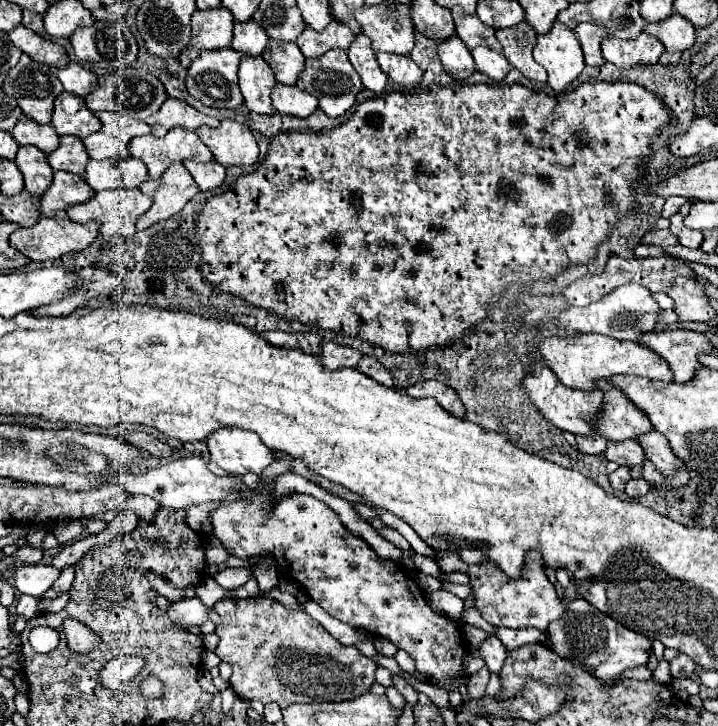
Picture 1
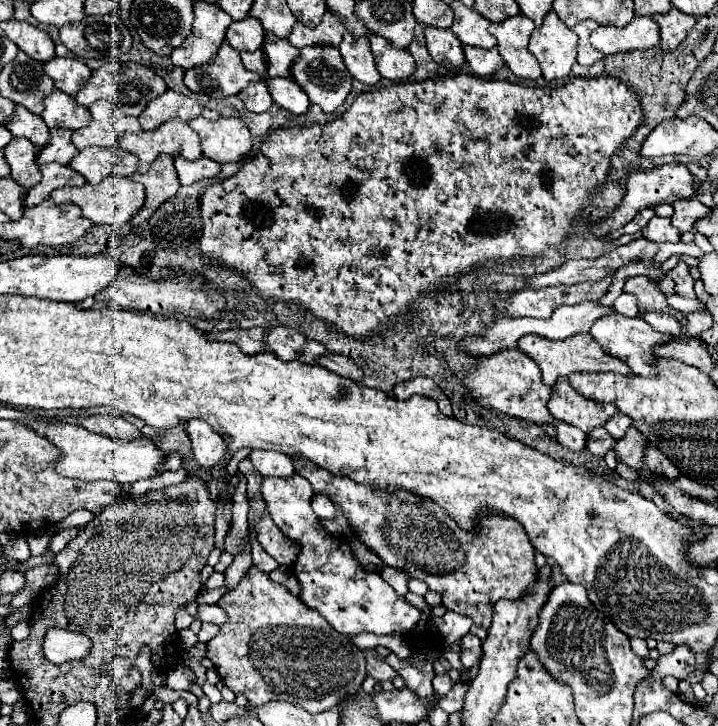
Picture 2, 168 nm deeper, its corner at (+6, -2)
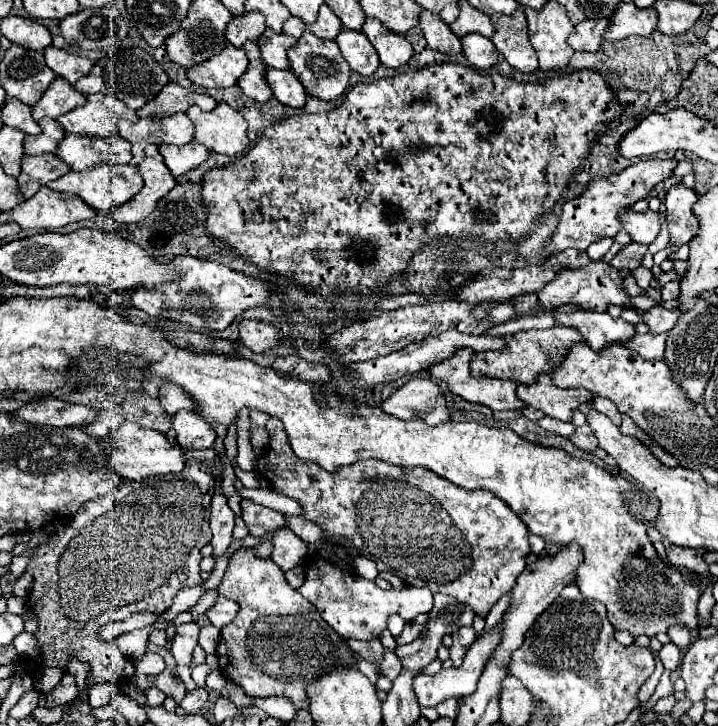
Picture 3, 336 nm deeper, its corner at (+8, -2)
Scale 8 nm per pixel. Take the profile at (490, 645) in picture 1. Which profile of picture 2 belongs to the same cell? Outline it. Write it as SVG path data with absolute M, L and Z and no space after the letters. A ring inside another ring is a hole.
M465 634L459 642L461 646L461 664L463 668L471 668L479 662L481 658L481 640L475 634Z

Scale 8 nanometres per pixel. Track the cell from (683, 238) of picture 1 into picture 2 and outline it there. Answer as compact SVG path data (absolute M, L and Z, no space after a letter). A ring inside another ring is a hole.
M653 216L641 230L643 238L649 242L679 242L679 230L671 224L671 218Z

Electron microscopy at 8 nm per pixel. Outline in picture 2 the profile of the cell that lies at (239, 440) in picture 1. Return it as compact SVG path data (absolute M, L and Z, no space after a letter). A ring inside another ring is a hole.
M193 418L185 424L185 430L187 430L187 436L191 440L193 458L205 470L213 468L221 458L227 456L225 440L205 420Z

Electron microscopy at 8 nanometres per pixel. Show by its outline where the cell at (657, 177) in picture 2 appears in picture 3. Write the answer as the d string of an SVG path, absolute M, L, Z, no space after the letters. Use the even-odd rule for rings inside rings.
M643 160L639 164L633 164L629 168L625 168L619 174L613 174L609 178L593 178L587 186L587 190L575 198L575 200L567 200L563 204L563 214L561 214L561 222L557 226L557 232L551 238L551 244L545 246L543 256L563 252L567 248L575 248L579 252L585 252L589 248L591 242L601 240L605 236L615 236L621 230L621 222L619 222L619 212L623 208L633 206L637 200L647 198L655 186L663 180L667 180L669 176L673 176L673 170L677 168L677 160Z

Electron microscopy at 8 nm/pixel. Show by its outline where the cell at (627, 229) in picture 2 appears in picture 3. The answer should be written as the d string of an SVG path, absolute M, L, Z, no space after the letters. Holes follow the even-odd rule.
M601 238L601 240L593 242L593 244L587 248L587 254L589 254L591 260L599 260L607 250L609 250L609 248L607 248L607 238Z

